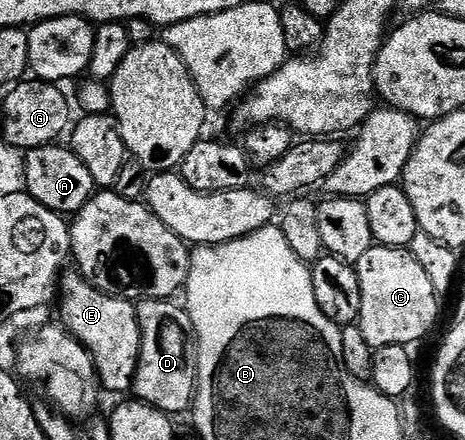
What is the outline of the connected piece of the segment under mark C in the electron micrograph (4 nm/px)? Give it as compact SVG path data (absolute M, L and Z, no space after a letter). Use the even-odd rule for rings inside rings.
M375 245L355 264L359 293L363 293L359 326L367 345L373 348L414 345L437 323L439 296L431 285L423 265L408 250Z

